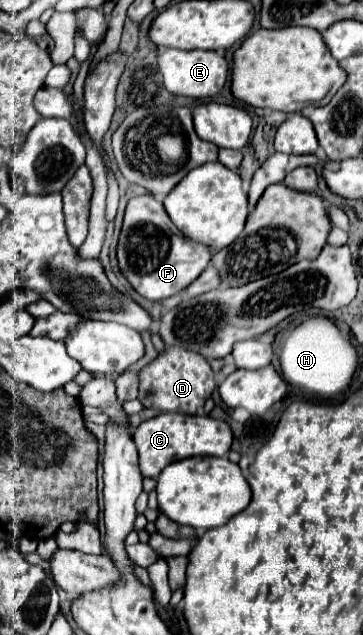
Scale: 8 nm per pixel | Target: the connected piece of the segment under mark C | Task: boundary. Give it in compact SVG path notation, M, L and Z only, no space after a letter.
M160 413L144 421L134 431L134 443L140 455L140 471L144 477L156 479L160 471L172 461L188 459L194 455L226 457L232 445L232 429L226 421L210 415L184 415L184 413Z

